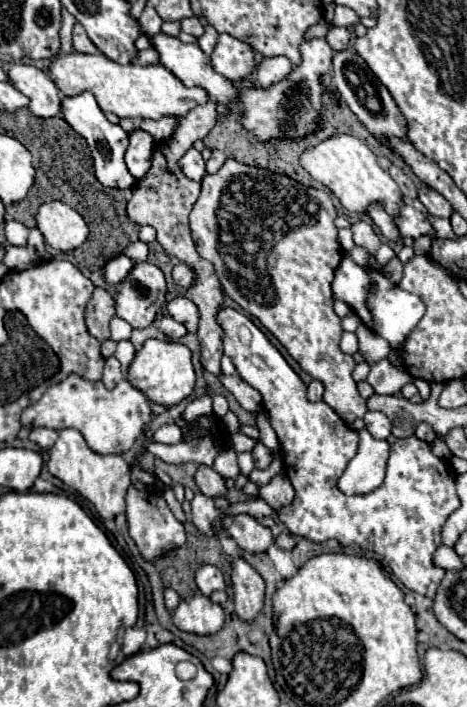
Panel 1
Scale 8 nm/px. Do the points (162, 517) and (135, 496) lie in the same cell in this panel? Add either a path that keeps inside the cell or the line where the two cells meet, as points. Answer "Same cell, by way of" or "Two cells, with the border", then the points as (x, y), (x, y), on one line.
Same cell, by way of (148, 509)

